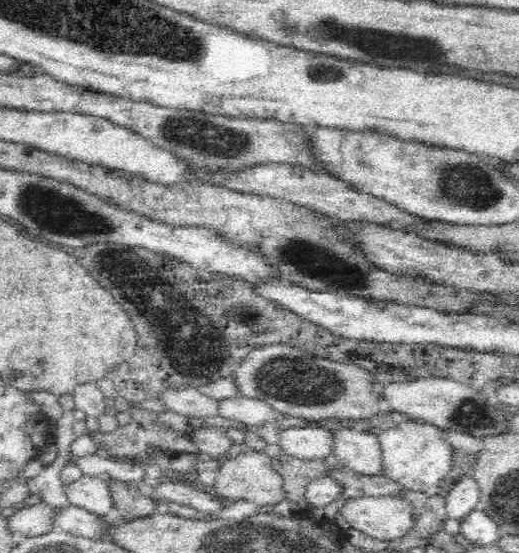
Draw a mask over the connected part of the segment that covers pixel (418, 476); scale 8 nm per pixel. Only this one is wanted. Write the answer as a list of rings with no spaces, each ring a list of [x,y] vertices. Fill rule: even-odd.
[[[404,419],[398,426],[390,424],[389,428],[388,424],[387,428],[381,428],[377,431],[377,436],[382,447],[384,475],[416,492],[436,490],[439,480],[449,475],[453,469],[453,463],[459,461],[459,457],[453,460],[453,447],[443,439],[443,429],[437,427],[435,423],[417,423]]]

